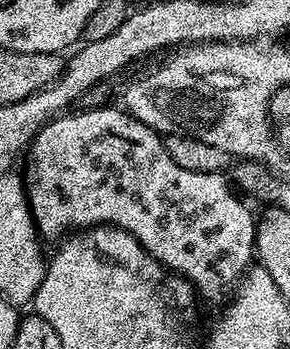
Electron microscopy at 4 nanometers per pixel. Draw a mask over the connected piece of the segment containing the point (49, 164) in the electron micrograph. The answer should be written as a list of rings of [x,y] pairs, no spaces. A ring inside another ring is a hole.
[[[107,105],[104,107],[78,109],[75,115],[70,114],[71,113],[63,113],[51,119],[46,126],[38,130],[38,134],[34,136],[34,141],[28,148],[28,156],[30,155],[28,198],[30,201],[30,212],[34,218],[34,224],[38,227],[39,236],[41,236],[43,240],[54,239],[53,241],[58,241],[75,229],[85,229],[99,225],[119,227],[128,233],[132,233],[132,237],[136,237],[136,241],[140,241],[140,245],[144,245],[144,249],[148,249],[148,253],[152,253],[152,257],[156,257],[156,261],[163,263],[169,271],[174,272],[176,275],[183,275],[186,280],[192,284],[195,292],[197,292],[201,298],[203,295],[206,299],[223,298],[222,300],[225,300],[227,296],[239,286],[242,276],[246,274],[256,255],[256,248],[254,246],[256,215],[253,215],[253,213],[246,208],[247,200],[231,186],[227,176],[225,179],[224,176],[213,175],[210,171],[193,171],[190,167],[181,167],[181,165],[170,156],[169,149],[162,144],[162,142],[164,142],[163,136],[159,134],[159,132],[153,131],[146,123],[142,123],[137,117],[131,115],[130,112],[125,109],[119,109],[119,111],[117,111],[114,105]]]

